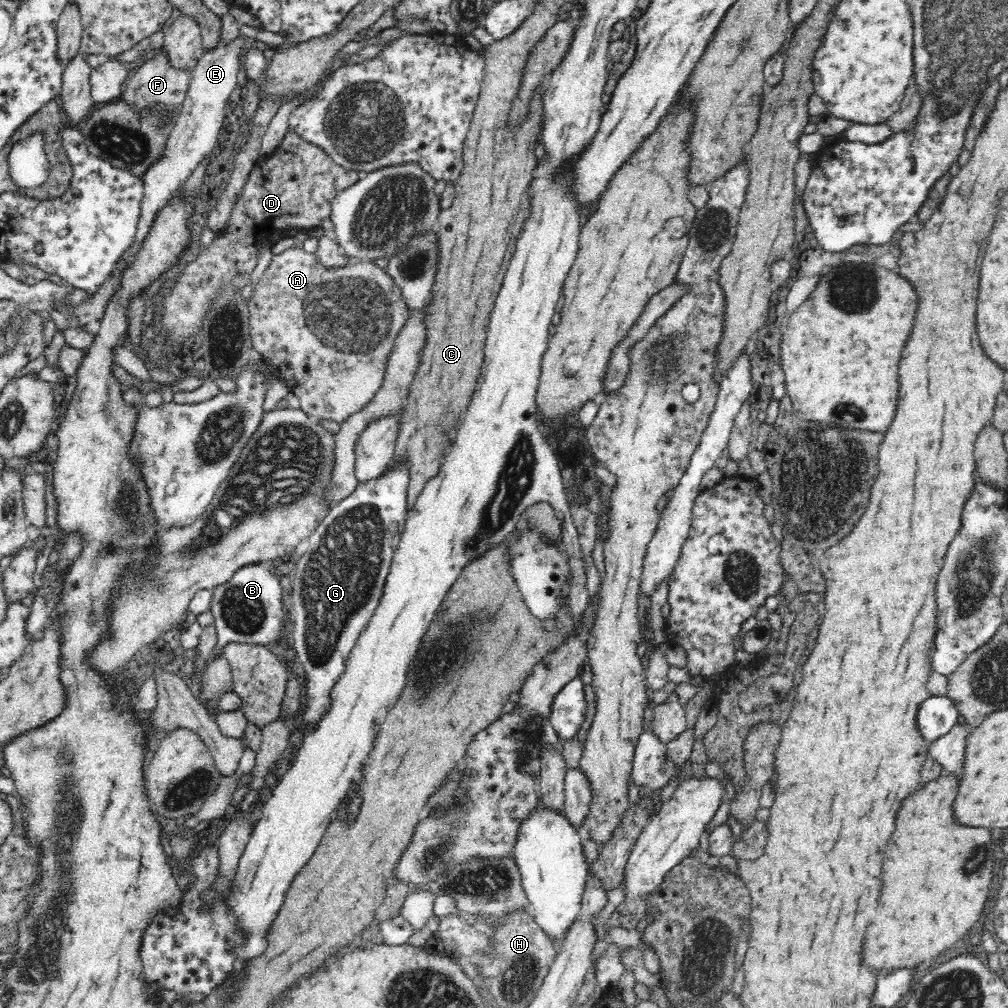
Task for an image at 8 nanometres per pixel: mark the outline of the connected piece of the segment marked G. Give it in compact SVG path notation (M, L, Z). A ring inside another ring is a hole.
M406 465L390 469L376 480L358 484L354 492L331 506L329 513L309 536L306 553L296 562L296 576L292 578L290 637L292 651L303 666L307 691L307 701L304 703L301 718L306 726L304 730L296 732L296 741L301 735L310 733L318 724L318 720L322 718L322 714L328 710L332 684L344 672L348 654L352 646L356 644L358 634L368 624L380 602L380 597L385 590L386 578L390 574L394 553L399 547L405 529L407 488L408 467Z

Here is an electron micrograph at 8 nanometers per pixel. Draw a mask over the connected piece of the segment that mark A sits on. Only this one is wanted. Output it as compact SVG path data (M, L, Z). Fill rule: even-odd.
M289 248L280 254L272 256L270 264L264 275L254 285L253 296L247 302L249 307L249 326L251 342L254 350L260 354L260 359L268 363L272 371L290 387L292 394L296 394L300 400L301 409L310 417L333 420L343 423L353 414L360 412L375 397L380 390L388 370L388 358L392 355L392 349L395 346L396 338L406 326L409 320L409 309L405 305L400 288L392 280L392 277L382 268L378 267L374 261L353 260L343 266L327 268L319 261L314 254L308 254L302 248Z

